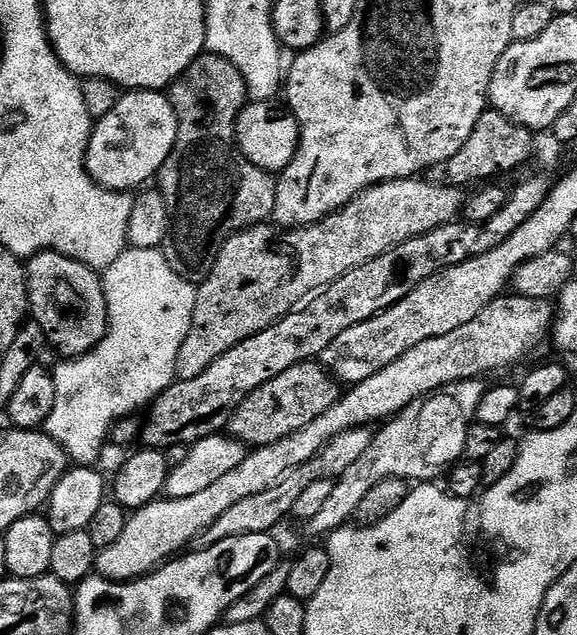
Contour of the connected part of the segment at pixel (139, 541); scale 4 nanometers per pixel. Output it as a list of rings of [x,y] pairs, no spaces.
[[[507,293],[494,299],[488,307],[481,309],[481,313],[477,313],[477,317],[473,317],[473,321],[469,321],[469,325],[461,325],[461,329],[453,329],[453,333],[445,333],[445,337],[433,337],[429,341],[421,341],[421,345],[413,345],[413,349],[401,353],[397,361],[385,365],[385,369],[373,373],[373,377],[344,390],[339,400],[325,413],[321,413],[317,421],[309,421],[305,429],[297,429],[297,433],[289,433],[289,437],[281,437],[281,441],[273,441],[273,445],[254,448],[245,457],[245,461],[237,465],[237,469],[225,473],[225,477],[220,477],[213,485],[209,485],[209,489],[197,493],[197,497],[181,497],[180,499],[160,497],[155,502],[130,512],[126,516],[127,524],[120,529],[119,536],[104,551],[102,548],[96,554],[94,574],[111,583],[129,583],[133,579],[142,579],[144,575],[150,575],[156,567],[178,556],[184,549],[190,548],[192,546],[190,543],[194,539],[196,542],[205,534],[209,525],[213,525],[213,521],[221,517],[221,513],[225,513],[240,501],[245,501],[245,497],[254,497],[256,493],[263,493],[265,489],[271,489],[273,485],[277,485],[277,481],[281,481],[289,472],[297,469],[297,465],[305,465],[305,461],[309,461],[321,449],[325,449],[325,445],[329,445],[333,437],[349,429],[371,427],[382,421],[394,419],[413,401],[417,401],[423,395],[431,395],[445,385],[456,383],[458,379],[487,377],[490,371],[503,371],[506,367],[521,362],[546,335],[548,338],[552,327],[553,307],[548,300],[530,299],[514,293]]]

